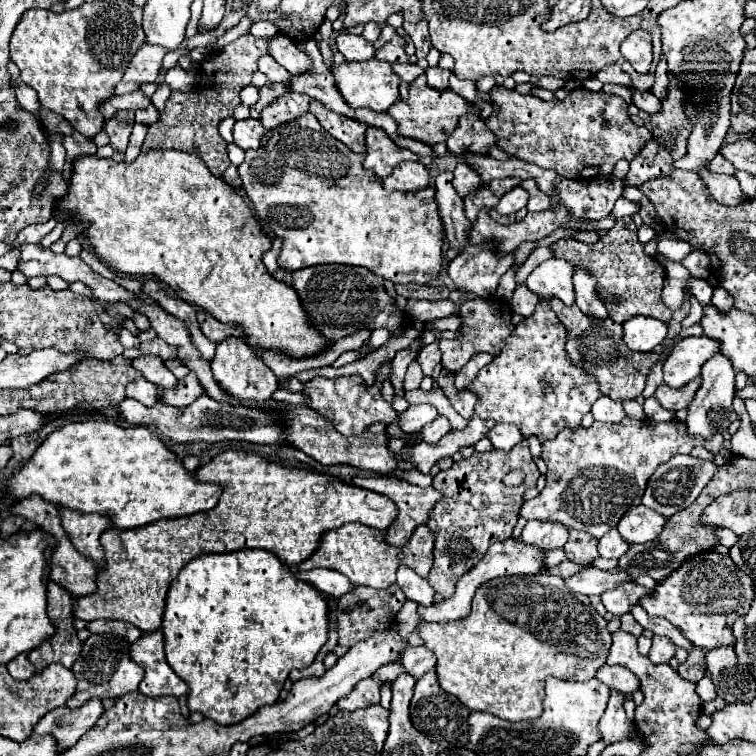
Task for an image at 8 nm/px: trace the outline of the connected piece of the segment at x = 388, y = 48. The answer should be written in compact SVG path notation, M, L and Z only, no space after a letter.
M396 34L382 50L376 52L376 60L406 64L406 62L408 62L408 56L406 56L406 52L404 52L404 46L406 46L406 40Z

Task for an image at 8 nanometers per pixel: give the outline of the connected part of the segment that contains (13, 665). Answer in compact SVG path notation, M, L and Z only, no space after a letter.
M26 654L16 656L14 660L10 660L10 664L6 664L6 668L8 668L8 672L10 672L14 678L18 678L18 680L28 680L30 676L36 674L36 668L28 662Z

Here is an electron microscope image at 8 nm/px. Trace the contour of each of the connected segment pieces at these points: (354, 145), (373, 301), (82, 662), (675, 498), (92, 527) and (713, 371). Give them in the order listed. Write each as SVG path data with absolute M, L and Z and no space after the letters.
M310 100L310 112L318 118L318 122L340 142L344 142L352 152L364 152L364 132L366 124L346 118L342 114L330 112L324 108L320 100Z
M274 240L272 248L262 256L262 262L266 264L268 272L276 280L292 286L298 292L310 324L328 342L326 350L330 350L332 344L336 344L338 340L342 340L348 334L354 334L358 330L386 328L386 330L390 330L392 338L396 338L396 336L402 336L404 330L408 328L408 318L404 312L400 312L394 298L390 298L390 294L386 292L382 276L378 276L366 268L344 266L344 264L342 266L326 264L326 266L306 268L300 272L286 272L286 270L278 268L278 264L276 264L276 260L280 256L280 248L282 248L282 242Z
M92 634L84 642L78 660L70 668L74 678L78 680L78 686L76 686L76 694L66 702L66 706L76 710L92 698L100 698L100 700L118 698L122 694L138 690L138 684L144 678L144 670L130 660L128 646L130 644L116 634Z
M678 454L674 458L668 460L668 464L658 466L658 470L650 476L644 496L642 496L642 504L646 508L656 510L662 516L674 516L676 512L688 508L700 494L700 490L710 482L710 478L714 476L714 472L718 472L718 464L714 460L702 460L696 458L692 454Z
M60 508L60 516L62 516L62 526L68 534L68 538L72 540L74 548L92 558L96 562L96 566L100 568L104 564L104 550L98 542L100 534L104 530L110 528L110 520L106 516L98 516L98 514L82 514L82 512L74 512L68 508Z
M716 354L714 358L710 358L704 366L702 366L702 384L694 396L694 400L688 404L688 416L686 416L686 428L690 432L690 436L702 436L704 440L710 440L710 436L714 436L714 432L728 432L728 426L738 418L734 408L732 408L732 400L734 400L734 368L730 364L730 360L726 360L726 356Z

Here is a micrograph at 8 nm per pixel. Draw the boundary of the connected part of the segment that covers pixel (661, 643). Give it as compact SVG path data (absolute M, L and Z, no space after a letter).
M654 636L648 658L650 658L654 664L668 662L668 660L674 656L674 650L676 650L676 646L670 644L670 640L666 640L666 636Z

